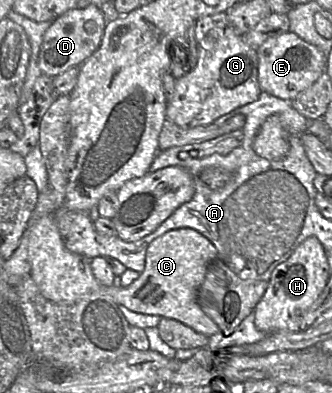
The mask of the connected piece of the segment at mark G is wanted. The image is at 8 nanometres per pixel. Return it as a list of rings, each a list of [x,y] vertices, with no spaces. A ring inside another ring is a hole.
[[[227,26],[208,33],[209,48],[198,45],[196,66],[175,81],[172,100],[167,102],[166,118],[181,128],[211,125],[219,117],[256,101],[262,92],[258,82],[257,48],[249,46],[243,36]]]

